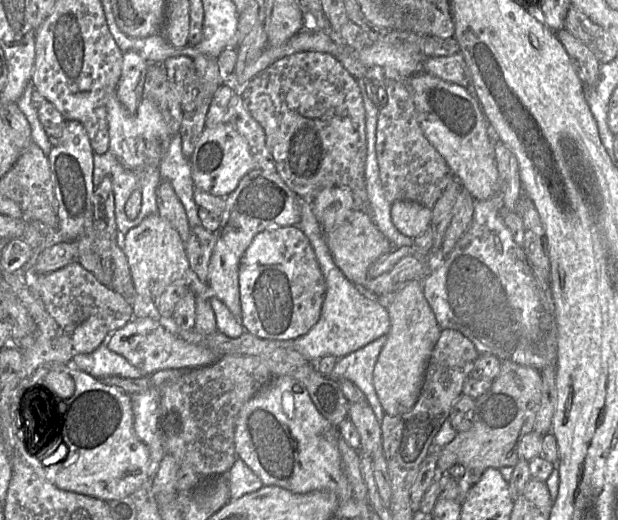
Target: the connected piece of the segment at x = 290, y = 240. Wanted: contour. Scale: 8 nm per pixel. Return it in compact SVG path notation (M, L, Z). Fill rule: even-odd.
M299 225L269 228L258 233L239 267L240 322L249 332L268 340L294 340L318 321L326 282L315 251Z

